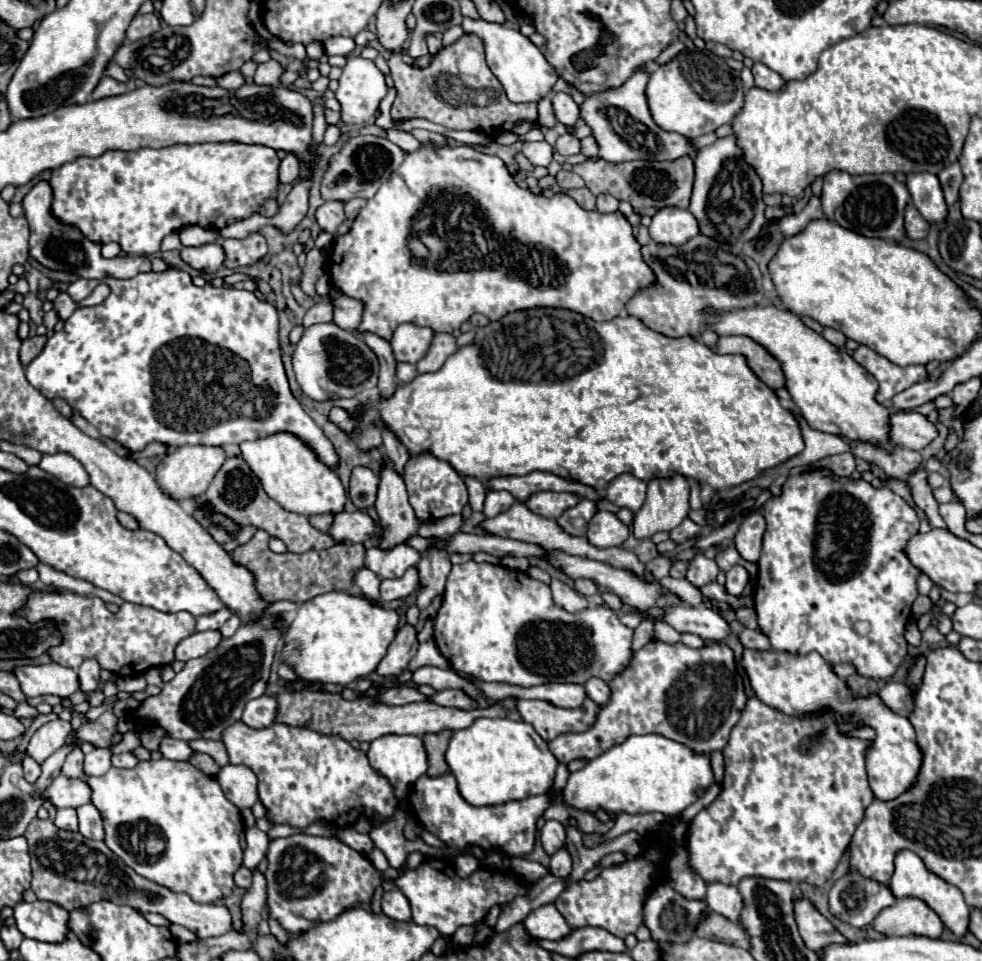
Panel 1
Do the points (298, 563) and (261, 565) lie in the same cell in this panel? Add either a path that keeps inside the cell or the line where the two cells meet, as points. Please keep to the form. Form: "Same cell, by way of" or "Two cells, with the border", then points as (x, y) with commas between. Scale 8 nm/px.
Same cell, by way of (277, 566)

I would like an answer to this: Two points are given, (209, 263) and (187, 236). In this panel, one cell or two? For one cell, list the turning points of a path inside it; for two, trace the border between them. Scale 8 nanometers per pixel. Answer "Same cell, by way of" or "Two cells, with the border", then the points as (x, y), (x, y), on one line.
Two cells, with the border (184, 246), (200, 247), (200, 245), (206, 245), (206, 243), (221, 242)

